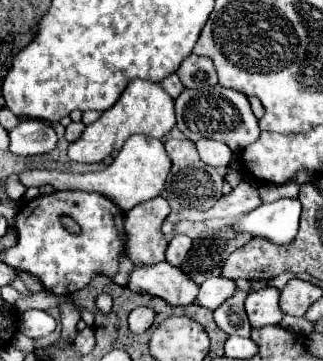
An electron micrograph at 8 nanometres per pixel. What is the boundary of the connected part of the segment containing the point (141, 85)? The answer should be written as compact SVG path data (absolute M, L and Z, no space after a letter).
M131 79L125 91L121 93L121 97L117 99L117 103L111 109L107 109L95 123L87 125L83 135L69 145L67 155L71 161L77 163L97 163L103 161L113 151L119 151L131 135L143 133L149 137L163 139L169 135L175 123L177 119L173 111L173 97L159 83L145 81L145 79Z

